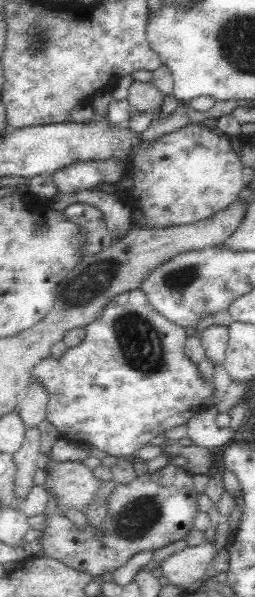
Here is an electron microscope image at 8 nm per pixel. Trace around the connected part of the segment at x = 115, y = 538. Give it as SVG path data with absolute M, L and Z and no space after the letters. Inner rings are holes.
M168 462L154 473L136 477L129 485L117 484L103 514L102 535L96 536L90 526L82 531L66 516L55 513L47 519L39 539L40 549L45 557L96 577L104 571L117 570L140 551L159 550L184 539L194 529L194 518L199 512L194 476L185 467Z

